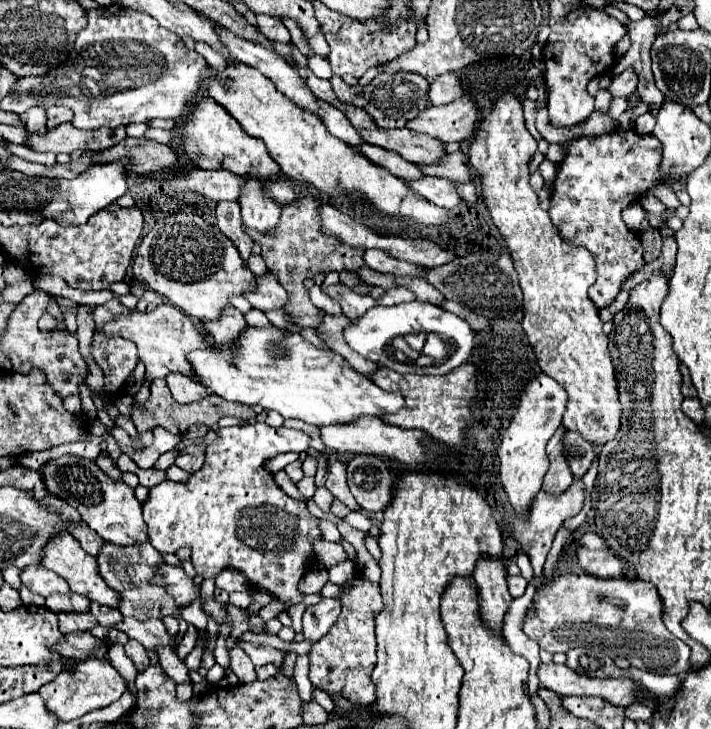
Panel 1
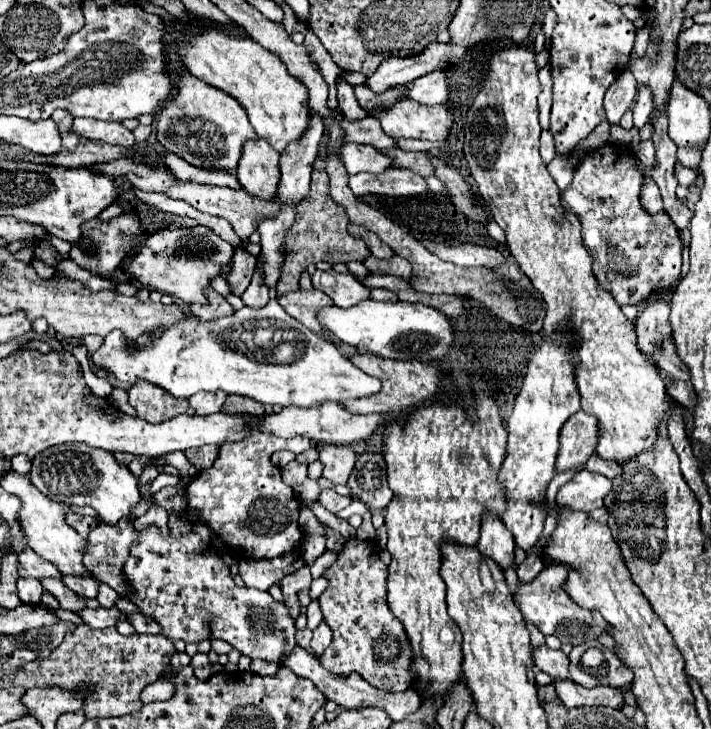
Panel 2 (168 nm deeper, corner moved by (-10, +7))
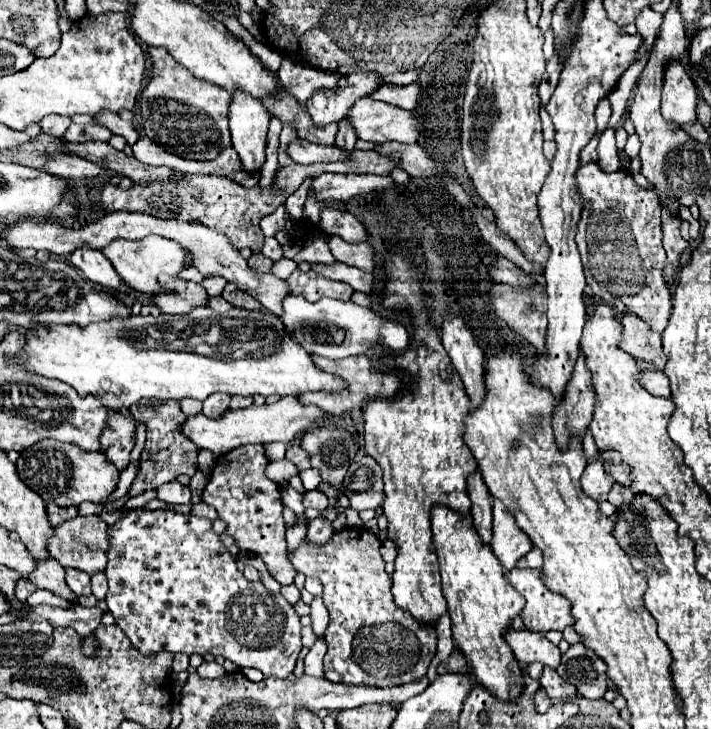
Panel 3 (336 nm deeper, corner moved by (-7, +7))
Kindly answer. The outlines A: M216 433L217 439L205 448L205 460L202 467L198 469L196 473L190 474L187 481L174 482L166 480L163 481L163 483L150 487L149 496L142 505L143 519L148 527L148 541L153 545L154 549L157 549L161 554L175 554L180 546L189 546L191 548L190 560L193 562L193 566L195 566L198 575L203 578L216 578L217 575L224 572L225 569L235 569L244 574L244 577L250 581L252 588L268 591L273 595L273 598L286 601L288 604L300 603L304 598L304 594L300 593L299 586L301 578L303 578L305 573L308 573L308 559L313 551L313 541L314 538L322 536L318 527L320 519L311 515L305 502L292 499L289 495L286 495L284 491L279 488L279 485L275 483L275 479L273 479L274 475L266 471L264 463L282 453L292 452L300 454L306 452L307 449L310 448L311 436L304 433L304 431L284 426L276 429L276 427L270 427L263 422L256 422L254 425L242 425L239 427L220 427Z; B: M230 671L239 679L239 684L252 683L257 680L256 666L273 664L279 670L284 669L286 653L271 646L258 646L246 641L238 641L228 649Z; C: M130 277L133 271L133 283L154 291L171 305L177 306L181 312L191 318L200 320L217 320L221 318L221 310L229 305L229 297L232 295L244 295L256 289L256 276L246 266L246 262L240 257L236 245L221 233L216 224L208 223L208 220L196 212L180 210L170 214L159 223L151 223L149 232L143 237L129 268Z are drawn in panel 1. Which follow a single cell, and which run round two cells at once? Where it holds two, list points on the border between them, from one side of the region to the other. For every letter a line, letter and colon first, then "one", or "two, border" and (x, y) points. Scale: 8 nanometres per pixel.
A: one
B: two, border (238, 642), (237, 644), (240, 648), (256, 665)
C: one

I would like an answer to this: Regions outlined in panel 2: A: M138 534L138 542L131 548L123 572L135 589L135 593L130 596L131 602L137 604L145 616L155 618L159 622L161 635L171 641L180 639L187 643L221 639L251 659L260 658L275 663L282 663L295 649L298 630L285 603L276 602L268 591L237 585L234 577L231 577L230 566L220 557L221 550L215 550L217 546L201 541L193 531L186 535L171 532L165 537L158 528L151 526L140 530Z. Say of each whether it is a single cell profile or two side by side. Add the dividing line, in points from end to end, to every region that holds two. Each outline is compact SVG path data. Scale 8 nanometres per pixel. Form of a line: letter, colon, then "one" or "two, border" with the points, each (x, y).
A: one

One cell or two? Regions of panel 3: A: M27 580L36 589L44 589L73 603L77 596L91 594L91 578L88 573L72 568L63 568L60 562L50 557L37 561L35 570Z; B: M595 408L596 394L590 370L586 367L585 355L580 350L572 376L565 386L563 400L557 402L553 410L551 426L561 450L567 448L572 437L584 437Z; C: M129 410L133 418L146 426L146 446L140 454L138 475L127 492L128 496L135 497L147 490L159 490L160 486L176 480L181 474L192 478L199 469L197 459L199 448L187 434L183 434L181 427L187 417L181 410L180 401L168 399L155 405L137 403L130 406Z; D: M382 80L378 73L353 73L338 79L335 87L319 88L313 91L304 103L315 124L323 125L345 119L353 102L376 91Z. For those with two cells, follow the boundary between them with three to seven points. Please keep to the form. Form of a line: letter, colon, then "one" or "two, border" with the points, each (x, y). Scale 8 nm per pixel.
A: two, border (65, 569), (65, 581), (68, 588), (76, 596)
B: one
C: one
D: one

